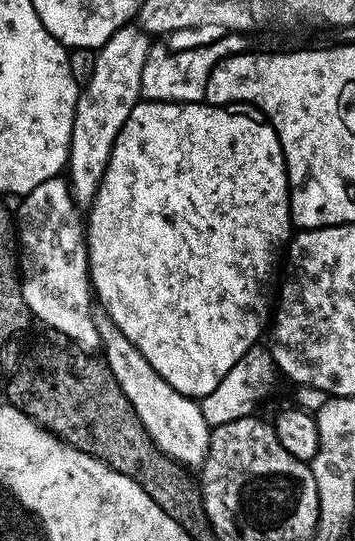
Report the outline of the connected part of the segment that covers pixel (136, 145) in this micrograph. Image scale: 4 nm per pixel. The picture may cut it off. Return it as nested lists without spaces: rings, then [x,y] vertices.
[[[139,100],[132,107],[124,127],[114,140],[110,158],[122,159],[122,167],[188,167],[190,163],[190,207],[174,207],[174,223],[154,223],[154,277],[102,277],[102,261],[88,261],[88,272],[93,296],[106,308],[110,321],[127,337],[129,344],[152,363],[152,367],[164,380],[172,383],[176,391],[200,399],[216,388],[216,383],[236,367],[236,363],[249,349],[259,344],[262,328],[267,328],[272,317],[270,288],[274,285],[274,268],[278,265],[278,252],[292,236],[290,219],[290,180],[286,174],[286,156],[280,147],[280,139],[269,121],[261,116],[249,117],[237,113],[237,108],[225,105],[208,105],[202,101],[148,101]]]

